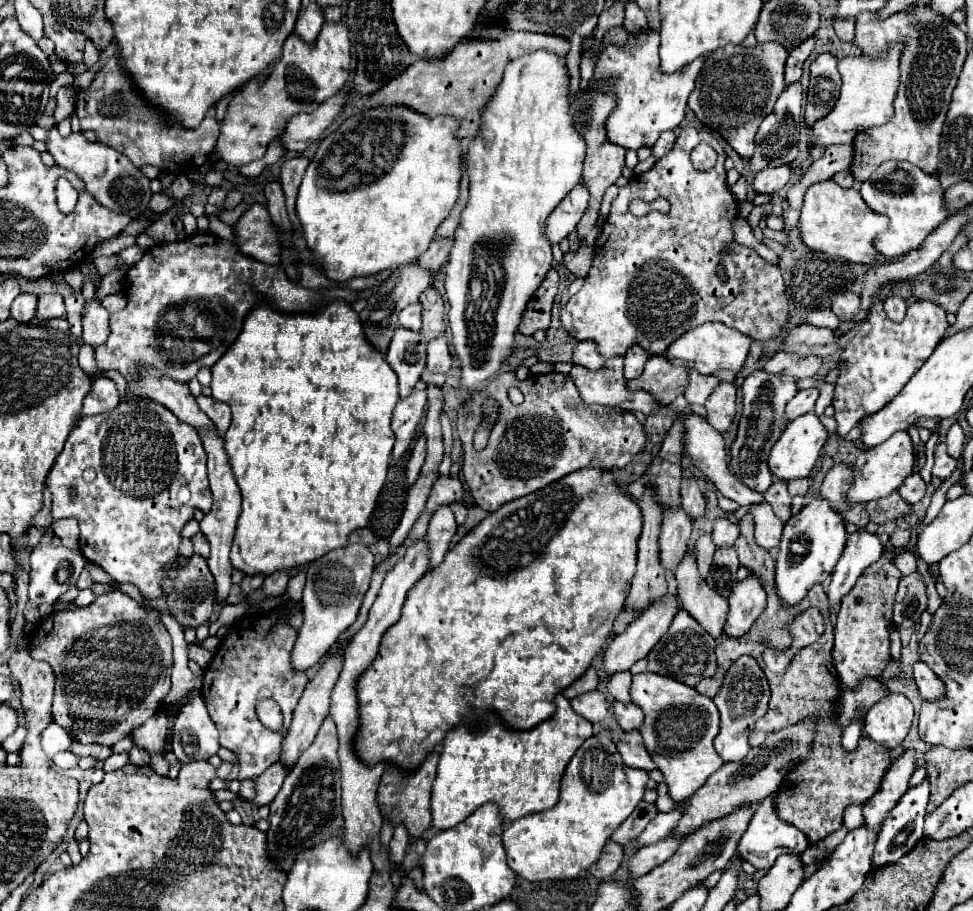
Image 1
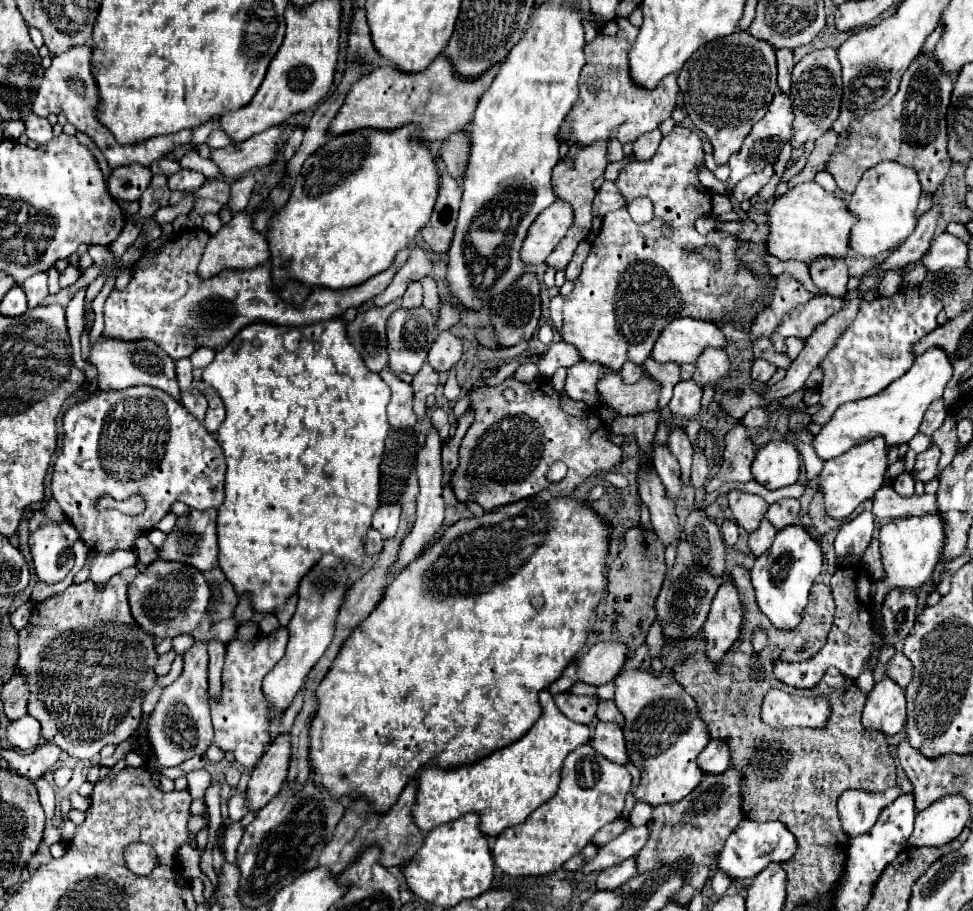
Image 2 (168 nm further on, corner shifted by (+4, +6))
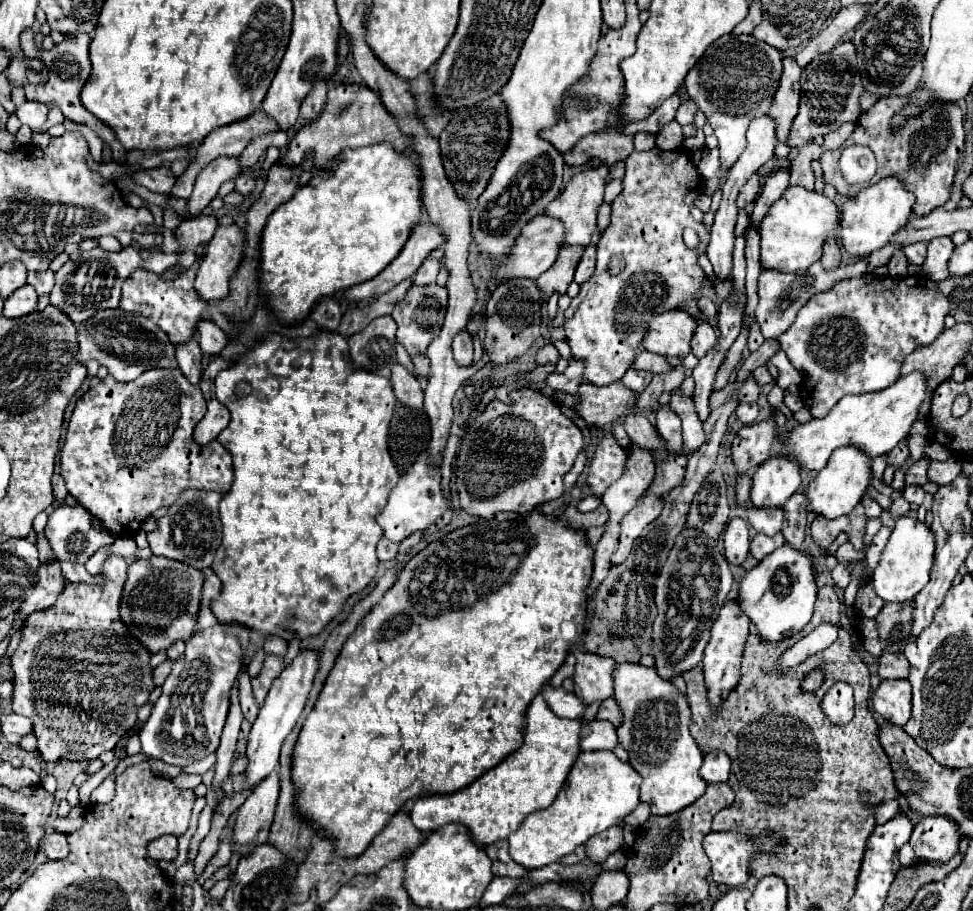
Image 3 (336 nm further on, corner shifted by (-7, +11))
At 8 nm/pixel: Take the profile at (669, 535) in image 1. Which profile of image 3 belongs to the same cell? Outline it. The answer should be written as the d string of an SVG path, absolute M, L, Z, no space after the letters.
M661 405L661 409L657 411L657 431L663 437L663 441L667 443L667 447L671 451L675 451L675 455L679 455L683 451L683 437L681 437L681 419L671 411L669 405Z

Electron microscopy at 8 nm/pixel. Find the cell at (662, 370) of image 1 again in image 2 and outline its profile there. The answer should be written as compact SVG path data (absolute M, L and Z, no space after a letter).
M608 374L596 384L598 408L608 408L618 416L640 414L658 408L660 384L648 376L642 376L638 384L624 384L620 374Z

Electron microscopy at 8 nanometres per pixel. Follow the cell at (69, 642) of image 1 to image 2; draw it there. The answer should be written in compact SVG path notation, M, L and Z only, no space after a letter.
M116 574L104 590L96 590L94 582L68 586L62 594L54 594L36 604L28 624L18 632L20 656L16 668L28 682L28 714L40 722L42 738L78 760L94 758L106 744L118 746L128 740L140 726L140 706L146 692L156 684L154 664L158 660L152 636L144 634L130 616L126 600L126 580Z

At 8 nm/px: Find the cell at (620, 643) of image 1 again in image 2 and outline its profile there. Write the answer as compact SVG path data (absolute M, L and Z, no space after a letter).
M620 642L594 644L586 654L576 658L578 682L604 686L612 682L626 662L626 648Z

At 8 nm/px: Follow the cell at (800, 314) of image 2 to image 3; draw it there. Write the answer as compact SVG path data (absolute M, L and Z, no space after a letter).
M871 275L843 279L827 293L811 297L797 313L793 325L779 337L781 349L797 371L805 371L807 379L801 389L805 409L813 417L825 417L835 403L845 395L859 395L881 391L901 377L903 359L919 345L931 343L945 329L945 315L949 313L949 299L937 289L937 283L925 275L911 275L907 279L873 279Z

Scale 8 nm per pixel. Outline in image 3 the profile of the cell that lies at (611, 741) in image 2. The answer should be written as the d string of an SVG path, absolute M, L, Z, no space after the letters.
M589 721L583 725L583 751L613 751L619 745L617 727L609 721Z

